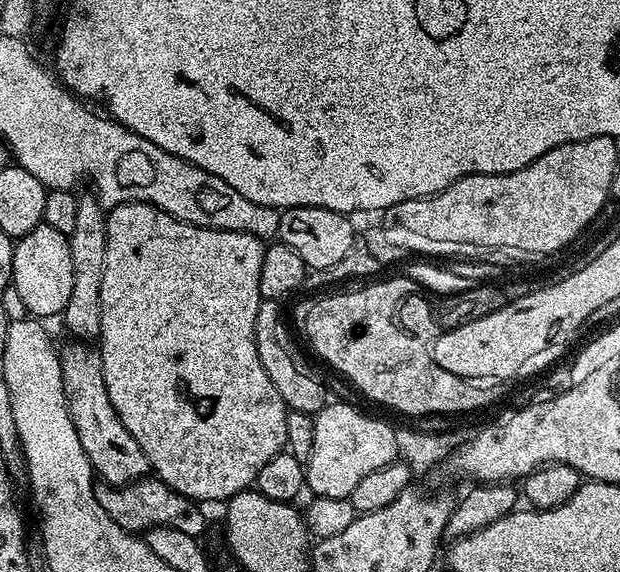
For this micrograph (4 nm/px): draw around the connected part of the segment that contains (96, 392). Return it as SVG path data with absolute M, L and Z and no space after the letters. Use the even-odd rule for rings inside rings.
M85 342L69 343L73 344L62 343L59 348L63 390L71 422L75 422L75 434L79 434L79 442L83 445L83 454L87 454L94 473L106 484L120 486L142 479L150 471L150 466L143 450L139 450L139 442L135 442L127 426L119 422L119 414L115 414L111 398L107 398L100 351Z

